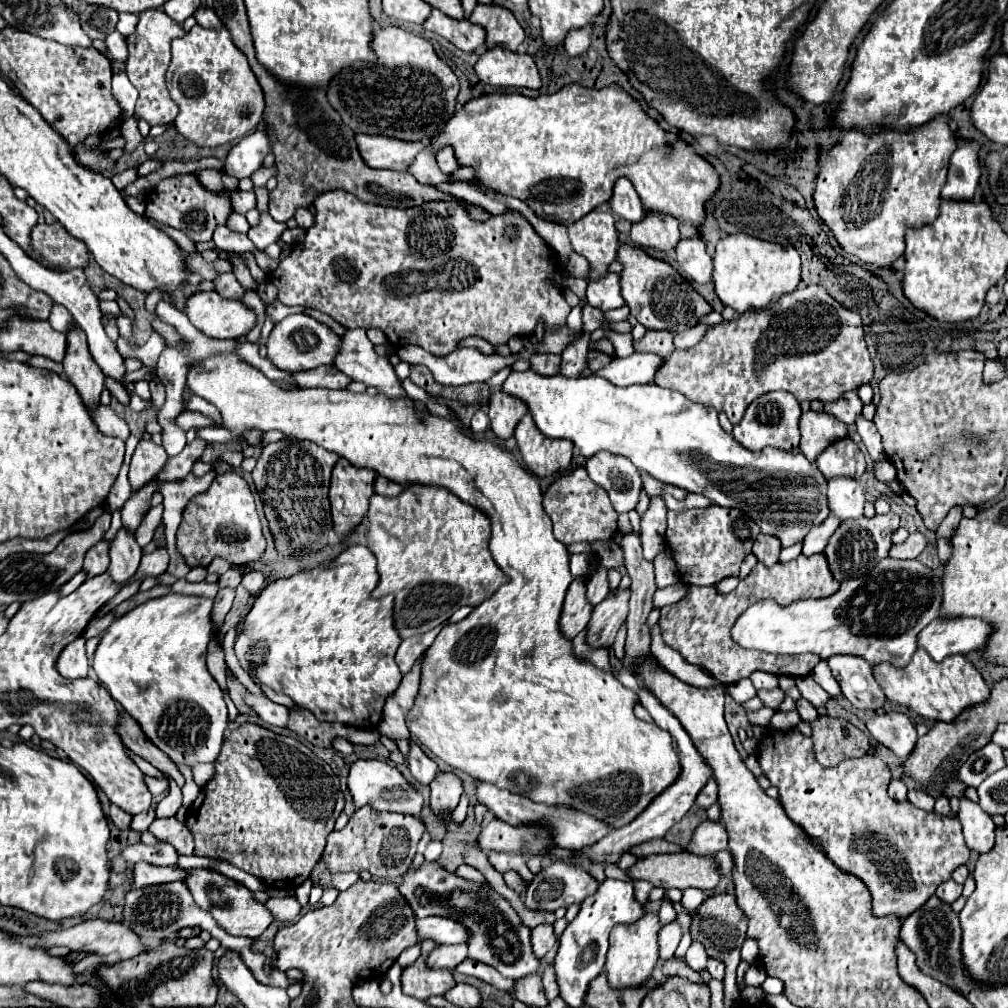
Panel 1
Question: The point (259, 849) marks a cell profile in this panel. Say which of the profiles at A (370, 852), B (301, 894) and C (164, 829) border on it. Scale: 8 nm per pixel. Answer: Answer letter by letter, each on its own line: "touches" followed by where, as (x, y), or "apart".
A: touches (325, 844)
B: touches (300, 884)
C: touches (191, 835)

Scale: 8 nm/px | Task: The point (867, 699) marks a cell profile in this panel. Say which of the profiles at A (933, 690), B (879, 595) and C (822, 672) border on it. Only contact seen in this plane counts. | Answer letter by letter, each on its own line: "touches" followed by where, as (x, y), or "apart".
A: touches (878, 684)
B: touches (851, 654)
C: touches (833, 677)

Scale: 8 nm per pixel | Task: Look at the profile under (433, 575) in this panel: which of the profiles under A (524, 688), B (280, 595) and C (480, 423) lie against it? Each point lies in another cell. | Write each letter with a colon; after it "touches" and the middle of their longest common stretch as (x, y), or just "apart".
A: touches (490, 535)
B: touches (383, 596)
C: apart

